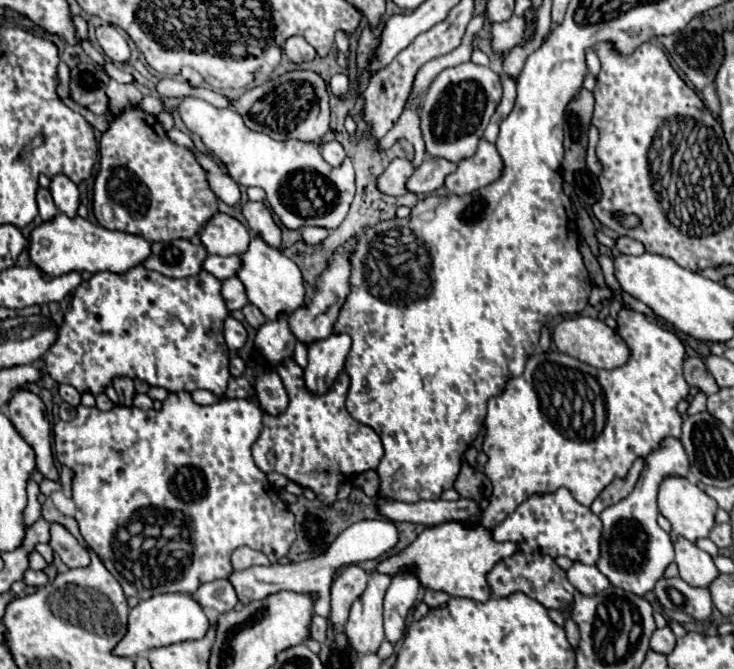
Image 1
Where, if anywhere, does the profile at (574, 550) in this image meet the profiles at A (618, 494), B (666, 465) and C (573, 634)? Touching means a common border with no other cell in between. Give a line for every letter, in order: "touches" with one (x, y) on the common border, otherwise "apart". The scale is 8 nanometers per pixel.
A: touches (593, 511)
B: touches (599, 538)
C: apart

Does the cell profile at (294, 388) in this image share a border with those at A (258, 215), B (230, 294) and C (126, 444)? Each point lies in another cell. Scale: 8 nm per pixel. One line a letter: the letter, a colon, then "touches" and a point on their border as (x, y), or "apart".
A: apart
B: apart
C: touches (254, 442)

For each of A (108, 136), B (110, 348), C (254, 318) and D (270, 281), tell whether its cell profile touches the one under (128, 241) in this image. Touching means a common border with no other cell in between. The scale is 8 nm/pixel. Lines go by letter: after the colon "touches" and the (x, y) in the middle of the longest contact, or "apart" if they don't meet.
A: touches (125, 232)
B: touches (117, 272)
C: apart
D: apart

